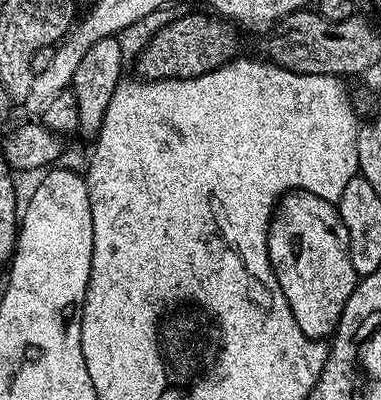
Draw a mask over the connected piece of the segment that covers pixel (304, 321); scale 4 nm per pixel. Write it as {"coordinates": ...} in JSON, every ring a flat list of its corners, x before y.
{"coordinates":[[290,191,281,196,269,220,269,236,267,237,269,264,279,281,279,289,283,289,283,297,287,297,287,305,303,333,312,339,328,340,339,325,339,317,343,317,343,309,347,305,347,297,356,289,359,277,351,265,349,238,347,229,341,220,341,212,330,200,306,191]]}

